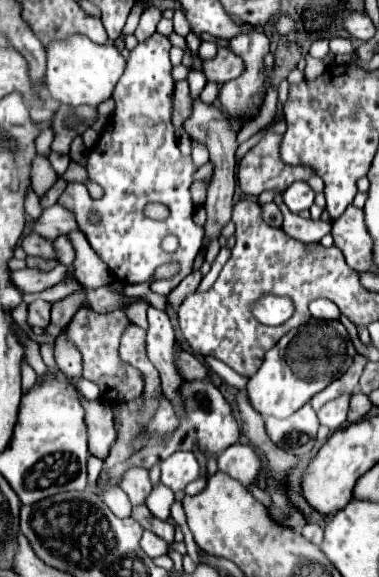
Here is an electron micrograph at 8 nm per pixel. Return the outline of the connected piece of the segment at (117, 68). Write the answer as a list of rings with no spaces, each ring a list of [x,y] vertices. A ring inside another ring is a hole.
[[[72,35],[64,41],[52,41],[46,45],[48,69],[46,69],[46,87],[54,101],[64,105],[90,105],[96,107],[112,95],[114,85],[124,73],[126,59],[114,45],[98,45],[88,37]],[[78,37],[78,39],[76,39]]]

